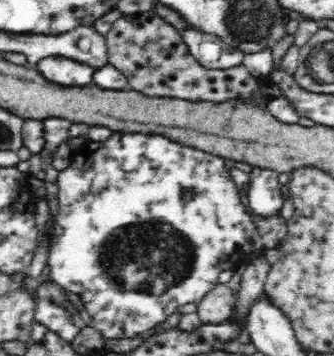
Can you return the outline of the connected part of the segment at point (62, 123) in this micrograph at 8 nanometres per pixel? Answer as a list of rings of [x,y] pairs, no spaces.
[[[48,117],[42,119],[42,148],[39,149],[41,170],[45,172],[45,182],[58,183],[58,175],[54,166],[53,155],[57,153],[59,145],[67,141],[69,135],[69,128],[72,122],[68,119],[60,117]]]

